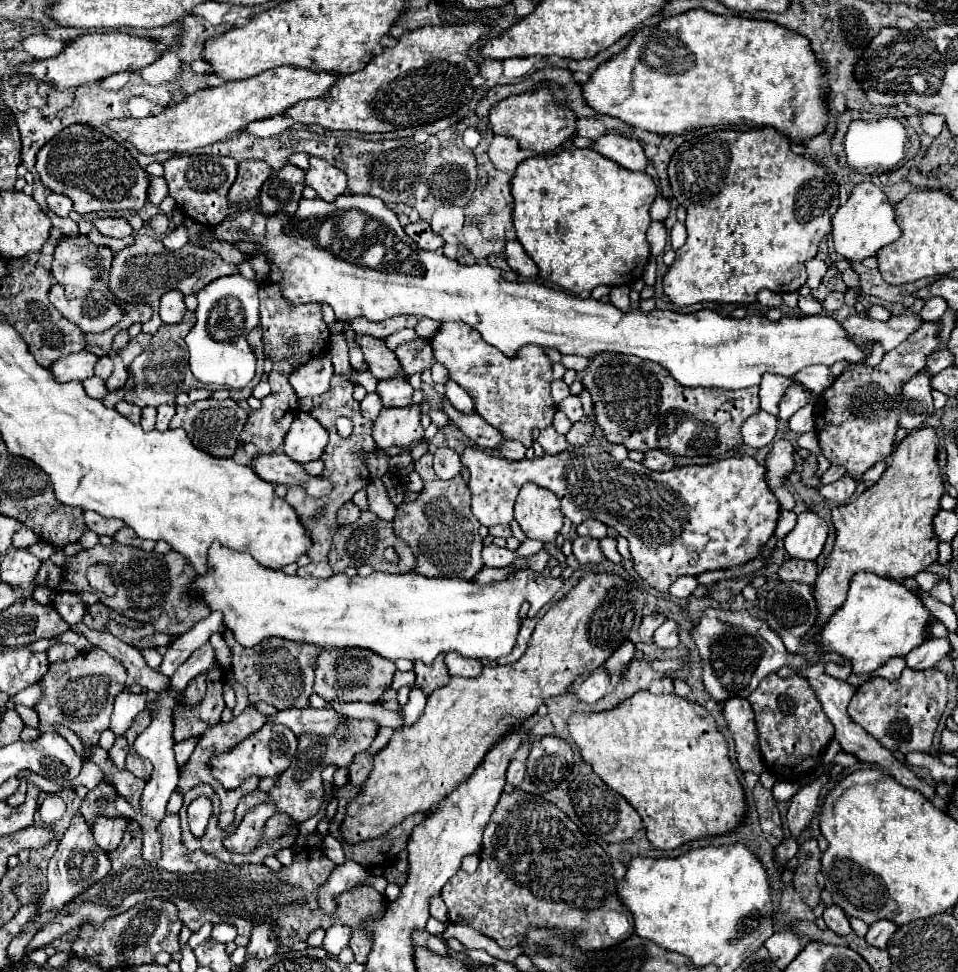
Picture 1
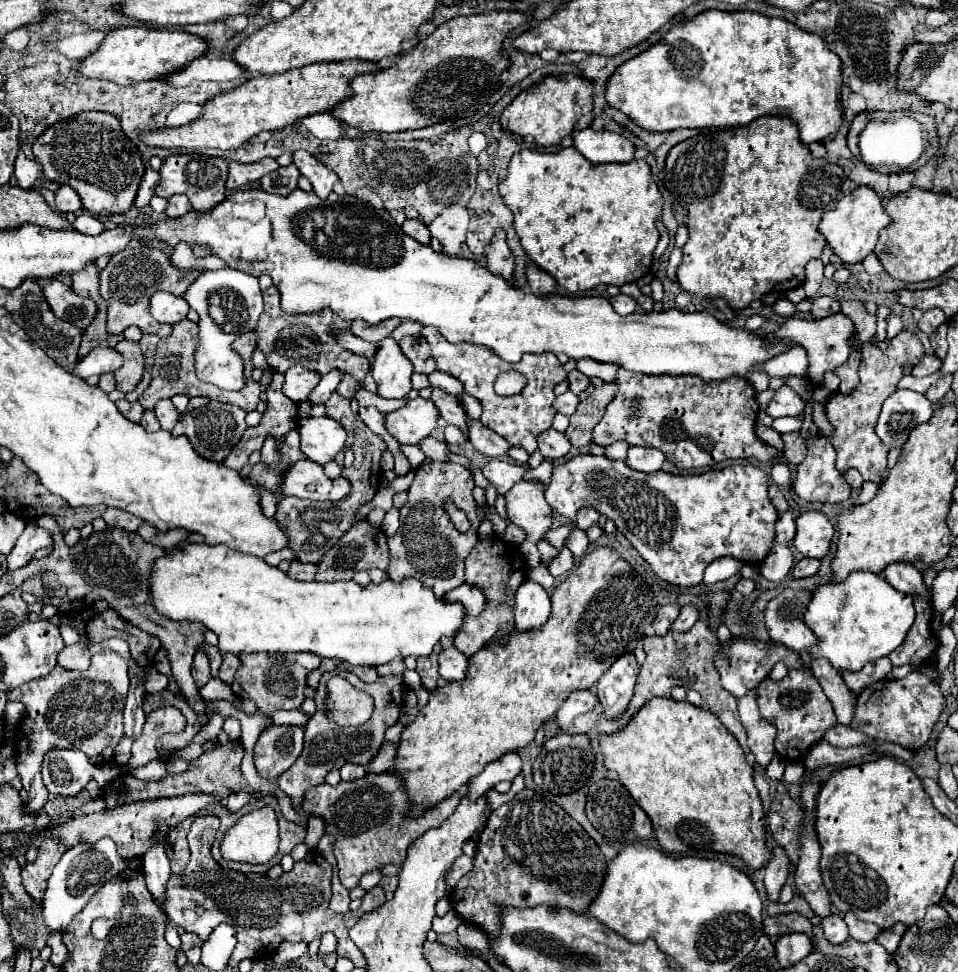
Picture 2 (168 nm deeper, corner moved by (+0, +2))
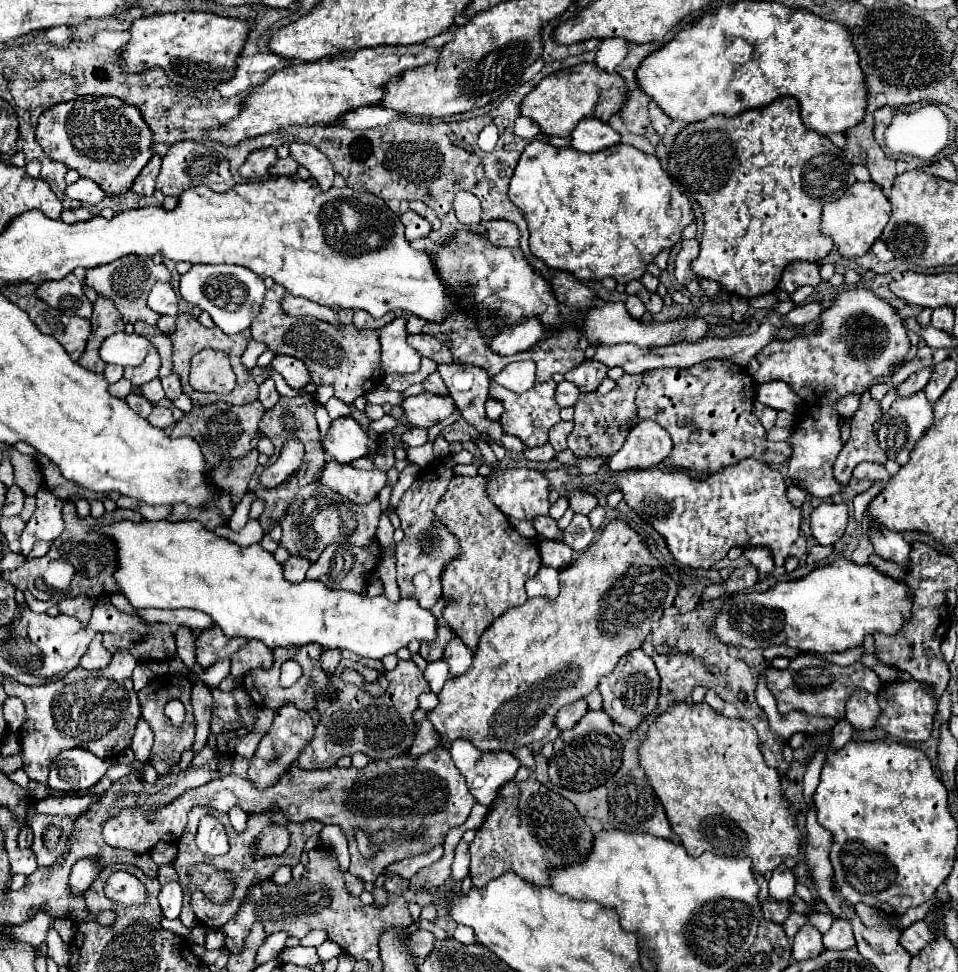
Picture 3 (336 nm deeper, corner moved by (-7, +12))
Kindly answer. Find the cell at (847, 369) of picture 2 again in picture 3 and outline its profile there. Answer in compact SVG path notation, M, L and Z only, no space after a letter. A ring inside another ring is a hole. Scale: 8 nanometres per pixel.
M867 289L839 293L831 307L819 315L817 325L819 331L813 335L773 339L765 345L757 353L759 369L753 379L781 379L803 399L795 415L793 433L787 439L793 447L789 457L789 479L809 495L827 499L843 489L833 477L833 463L843 447L839 437L841 415L835 411L835 403L851 393L863 395L879 377L889 375L897 363L905 361L911 343L897 309Z

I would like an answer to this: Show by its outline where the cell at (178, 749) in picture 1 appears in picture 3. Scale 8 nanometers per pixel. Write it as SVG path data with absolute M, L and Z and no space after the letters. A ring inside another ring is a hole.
M251 641L245 649L239 649L231 657L231 675L241 679L249 669L271 669L273 667L273 651L265 647L261 641Z

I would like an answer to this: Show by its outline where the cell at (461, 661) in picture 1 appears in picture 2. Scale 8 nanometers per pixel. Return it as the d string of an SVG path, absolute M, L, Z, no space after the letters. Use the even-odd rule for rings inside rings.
M448 647L438 655L438 663L440 663L440 675L446 681L462 681L466 677L470 657L458 651L456 647Z

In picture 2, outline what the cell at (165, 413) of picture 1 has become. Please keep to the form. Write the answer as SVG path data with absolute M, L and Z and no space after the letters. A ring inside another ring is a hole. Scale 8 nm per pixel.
M170 399L158 401L156 407L154 407L154 413L156 413L156 417L158 417L158 421L160 421L160 425L162 425L164 431L172 431L174 425L176 425L176 421L178 421L178 417L180 417L180 413L176 411L176 407L172 405Z

